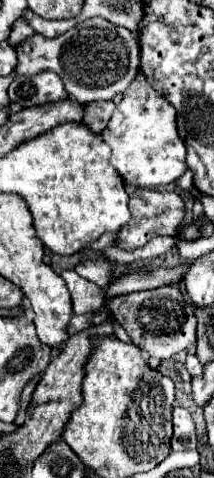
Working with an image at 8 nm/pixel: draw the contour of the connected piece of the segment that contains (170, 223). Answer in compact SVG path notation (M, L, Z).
M136 189L128 197L128 207L132 211L132 219L116 233L116 247L132 251L146 245L152 237L170 235L178 237L184 221L184 201L174 191L154 191L154 189Z

